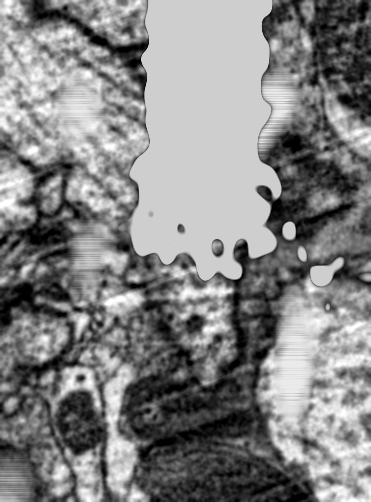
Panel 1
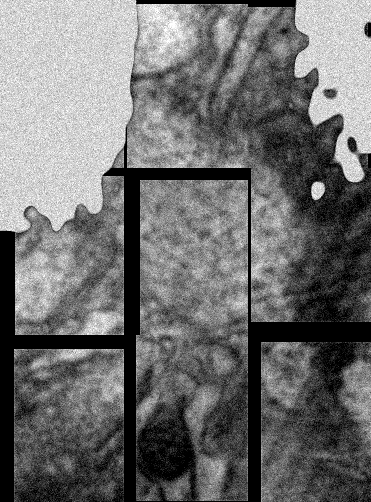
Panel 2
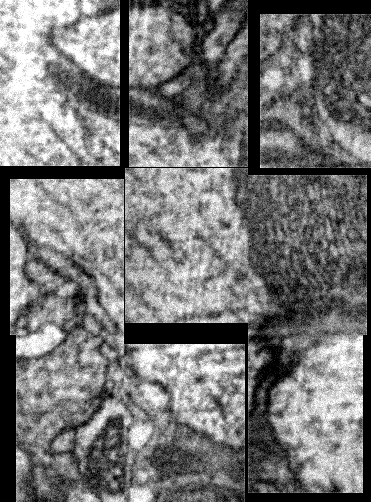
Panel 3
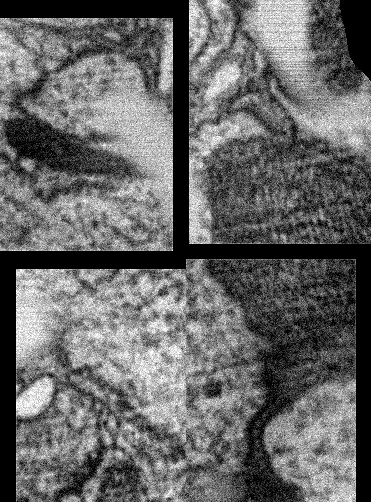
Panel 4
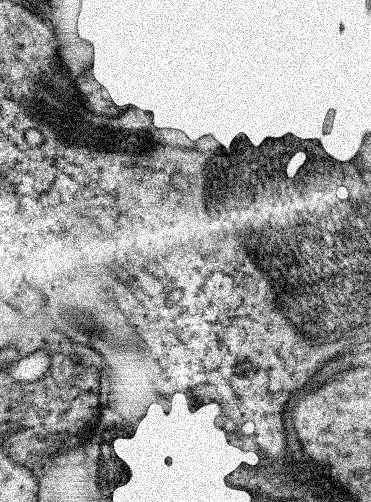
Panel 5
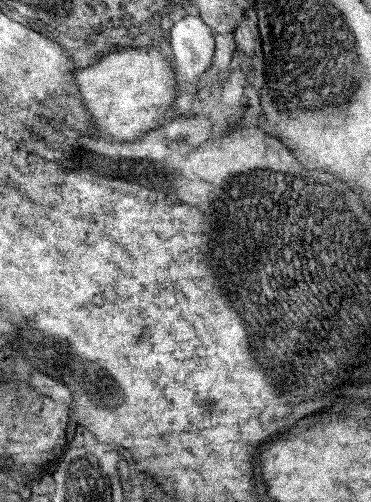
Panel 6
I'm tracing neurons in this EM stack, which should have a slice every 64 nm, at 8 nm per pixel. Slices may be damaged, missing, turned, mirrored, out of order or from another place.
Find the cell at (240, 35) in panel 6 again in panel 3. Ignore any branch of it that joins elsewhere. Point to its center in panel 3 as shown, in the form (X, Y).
(302, 38)

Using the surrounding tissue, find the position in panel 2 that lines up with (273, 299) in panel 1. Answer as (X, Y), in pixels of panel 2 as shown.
(329, 287)

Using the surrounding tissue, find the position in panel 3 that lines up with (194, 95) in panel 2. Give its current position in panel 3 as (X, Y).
(173, 113)

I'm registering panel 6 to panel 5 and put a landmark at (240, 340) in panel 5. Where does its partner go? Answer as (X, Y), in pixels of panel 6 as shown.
(209, 381)

